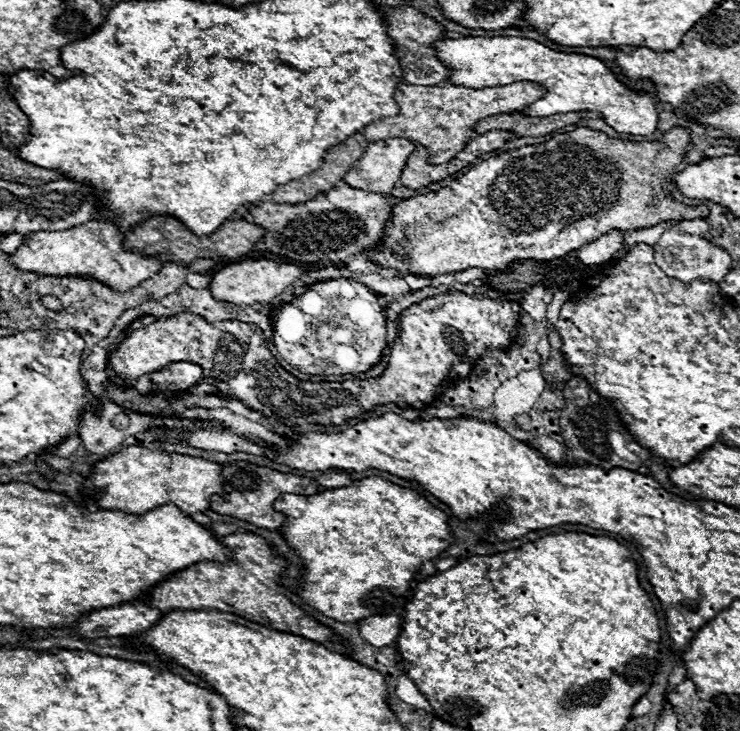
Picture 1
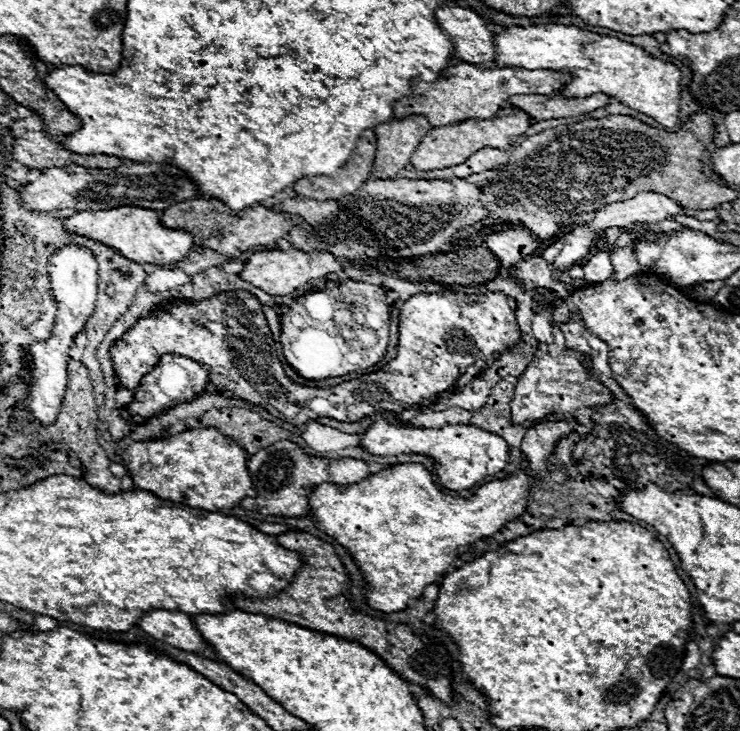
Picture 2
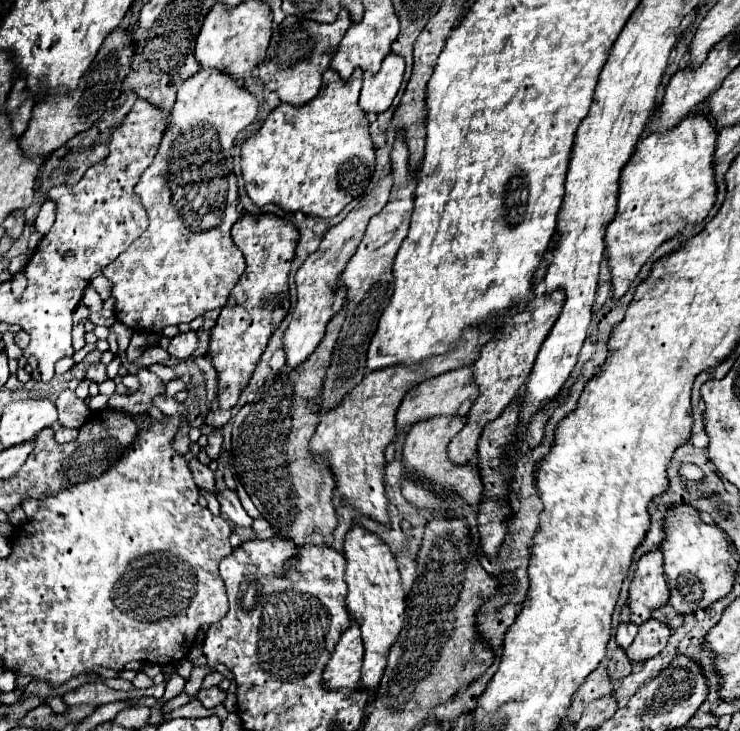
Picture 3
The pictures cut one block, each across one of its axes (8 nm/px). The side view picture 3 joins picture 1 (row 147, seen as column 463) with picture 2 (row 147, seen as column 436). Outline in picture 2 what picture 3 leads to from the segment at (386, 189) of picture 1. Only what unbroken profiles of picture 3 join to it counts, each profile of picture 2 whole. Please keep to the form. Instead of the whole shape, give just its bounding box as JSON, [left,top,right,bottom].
[372,116,432,180]

